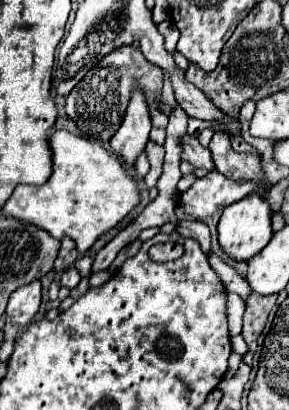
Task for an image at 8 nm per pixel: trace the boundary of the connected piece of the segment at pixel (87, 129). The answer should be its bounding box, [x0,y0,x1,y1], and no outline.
[65,47,167,143]

